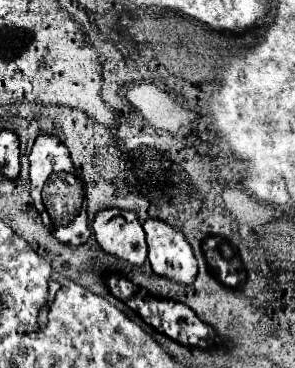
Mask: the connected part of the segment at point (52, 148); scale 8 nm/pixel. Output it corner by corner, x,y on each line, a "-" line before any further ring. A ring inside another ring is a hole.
37,136
29,154
29,162
31,162
31,196
35,200
35,208
43,216
43,222
49,222
45,206
41,206
41,190
45,186
45,178
49,178
49,174
55,174
57,170
69,172
75,168
71,164
69,150
53,136

